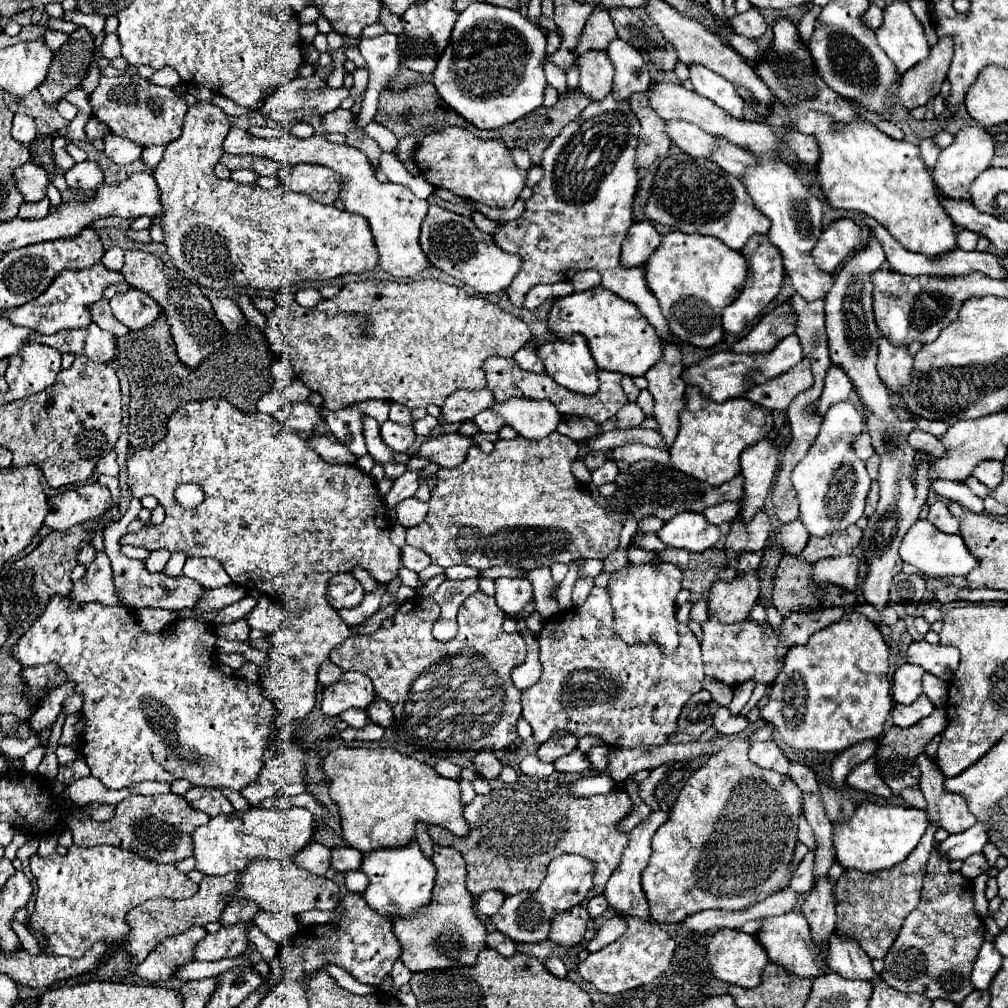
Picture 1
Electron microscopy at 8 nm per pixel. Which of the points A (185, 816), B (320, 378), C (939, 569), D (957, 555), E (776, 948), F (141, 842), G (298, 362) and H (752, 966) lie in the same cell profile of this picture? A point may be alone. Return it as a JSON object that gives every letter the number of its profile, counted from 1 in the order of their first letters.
{"A":1,"B":2,"C":3,"D":3,"E":4,"F":1,"G":2,"H":5}

